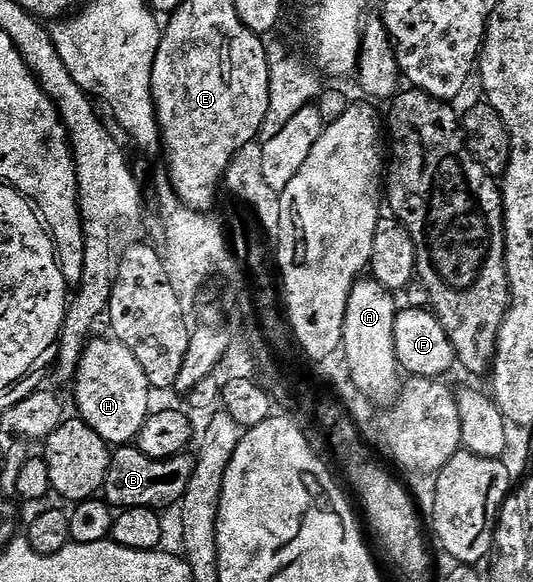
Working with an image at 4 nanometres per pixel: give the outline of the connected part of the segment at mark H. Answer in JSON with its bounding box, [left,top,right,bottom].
[71,339,151,447]

